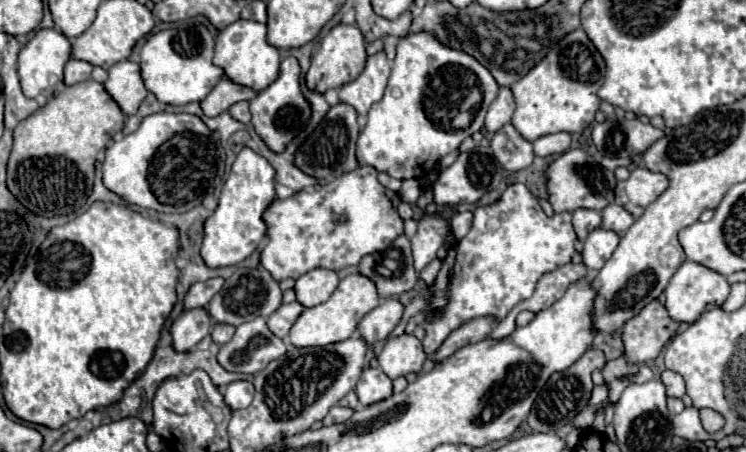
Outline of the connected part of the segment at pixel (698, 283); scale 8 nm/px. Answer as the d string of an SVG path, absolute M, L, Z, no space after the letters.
M686 260L678 268L678 272L672 276L664 294L666 294L664 304L668 308L670 318L674 318L678 322L694 322L694 320L698 320L698 316L702 312L706 312L706 308L716 308L716 306L724 304L724 300L730 294L730 284L728 284L726 276L722 276L722 274L718 274L718 272L698 264L698 262Z

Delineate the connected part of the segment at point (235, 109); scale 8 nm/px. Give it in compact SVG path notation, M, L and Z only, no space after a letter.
M246 100L230 106L228 112L230 112L230 116L232 116L234 120L238 120L238 122L244 122L244 124L250 122L250 112L248 112L248 102L246 102Z

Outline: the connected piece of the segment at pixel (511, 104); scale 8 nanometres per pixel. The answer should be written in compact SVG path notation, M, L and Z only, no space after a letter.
M500 88L498 98L496 98L496 100L492 102L492 106L488 108L484 128L486 128L488 132L500 130L504 124L508 124L508 122L512 120L514 110L516 110L516 100L514 100L514 96L512 96L512 90L510 90L510 88Z

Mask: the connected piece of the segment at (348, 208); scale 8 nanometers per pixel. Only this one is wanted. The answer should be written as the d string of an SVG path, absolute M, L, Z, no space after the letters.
M360 166L354 172L342 174L340 178L320 186L318 190L300 190L288 198L276 198L266 212L262 214L266 222L266 246L260 252L260 264L274 276L276 282L284 278L298 280L302 274L314 268L328 268L340 272L348 266L358 266L360 260L374 252L384 252L394 238L404 232L404 220L400 218L397 207L401 202L397 193L397 200L391 200L386 195L386 188L378 182L376 170L370 166Z

